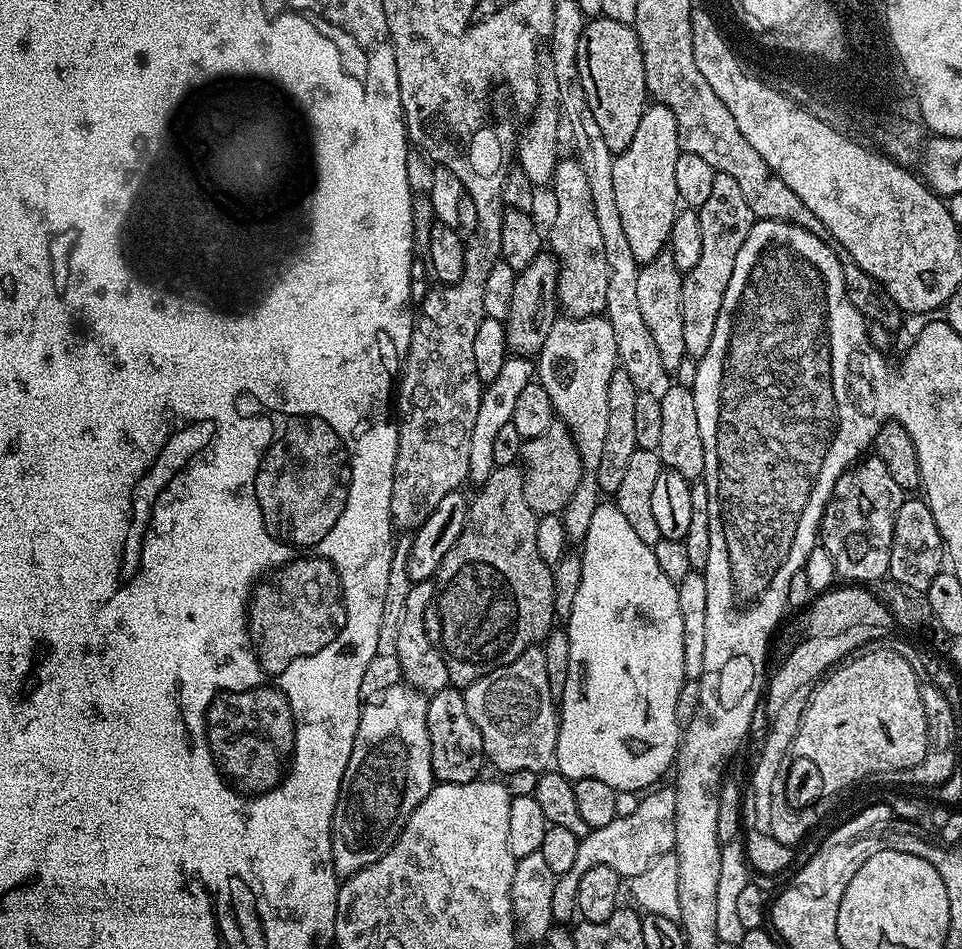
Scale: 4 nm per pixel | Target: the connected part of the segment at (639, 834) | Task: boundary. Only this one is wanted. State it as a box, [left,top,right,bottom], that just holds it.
[553,786,676,922]

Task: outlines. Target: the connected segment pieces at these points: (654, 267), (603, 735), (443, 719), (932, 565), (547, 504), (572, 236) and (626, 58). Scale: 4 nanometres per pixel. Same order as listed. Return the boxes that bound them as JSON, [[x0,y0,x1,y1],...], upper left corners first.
[[638,250,686,374],[555,502,686,791],[426,686,486,784],[888,498,946,594],[519,418,584,516],[546,159,610,317],[578,15,650,154]]

